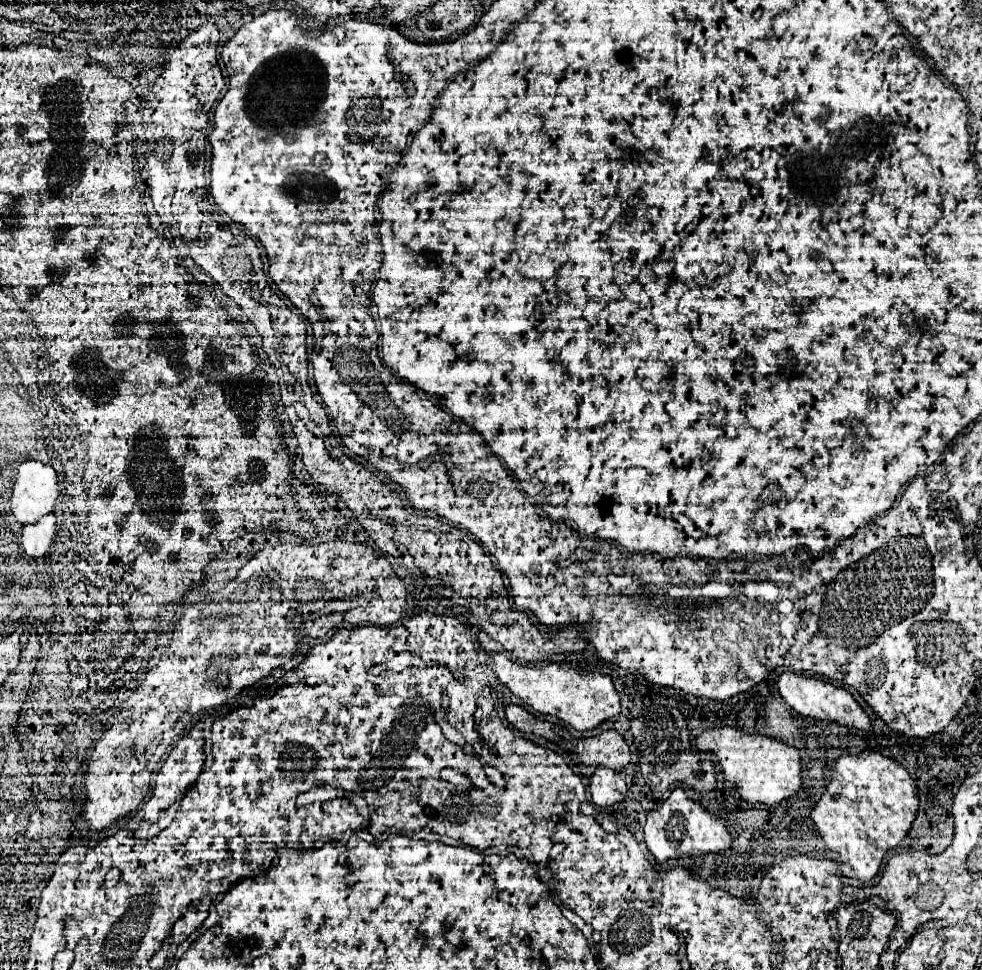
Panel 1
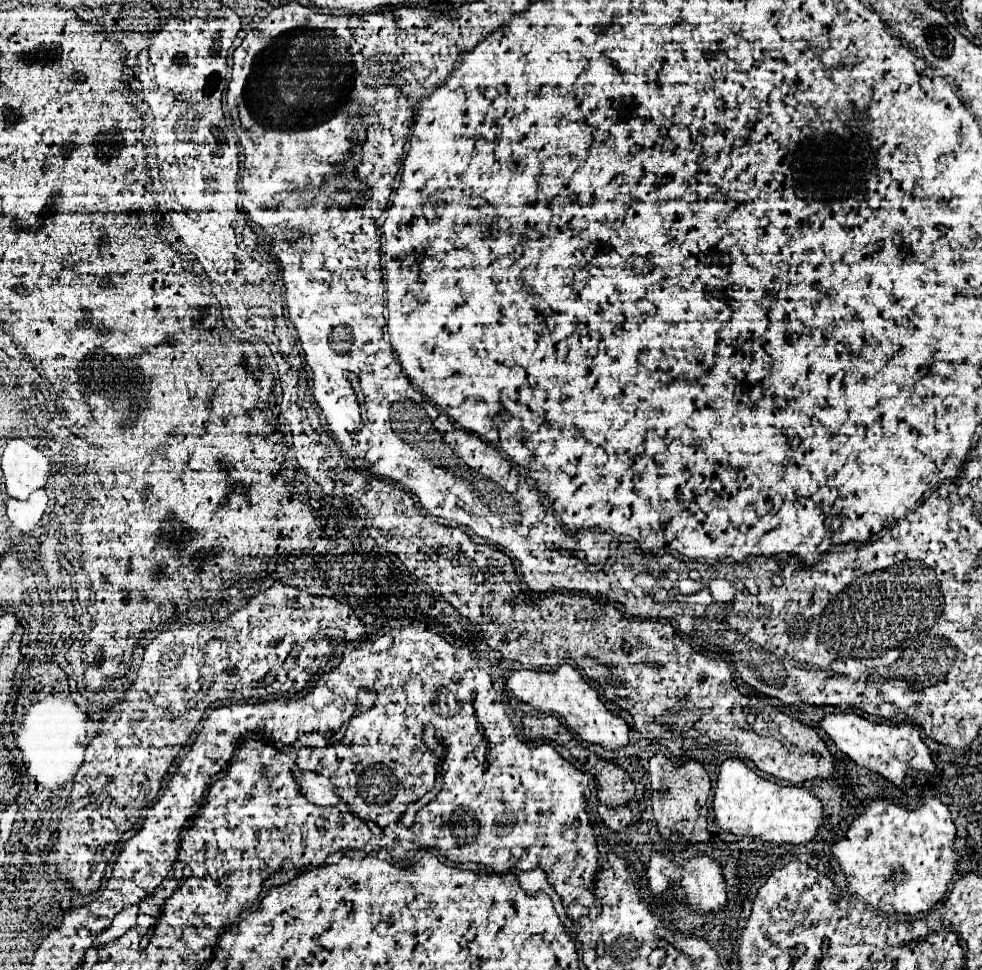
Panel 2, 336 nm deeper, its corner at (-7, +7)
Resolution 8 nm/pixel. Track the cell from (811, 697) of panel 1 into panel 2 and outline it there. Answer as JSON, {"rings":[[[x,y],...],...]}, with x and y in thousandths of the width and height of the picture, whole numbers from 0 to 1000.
{"rings":[[[863,734],[863,736],[840,736],[834,742],[834,751],[838,751],[838,755],[850,765],[850,769],[858,777],[863,777],[869,786],[889,796],[895,796],[911,810],[920,808],[920,802],[926,792],[936,792],[946,798],[952,796],[952,788],[948,784],[946,771],[938,765],[934,751],[928,746],[918,746],[918,748],[893,746],[893,744],[877,740],[875,736]]]}

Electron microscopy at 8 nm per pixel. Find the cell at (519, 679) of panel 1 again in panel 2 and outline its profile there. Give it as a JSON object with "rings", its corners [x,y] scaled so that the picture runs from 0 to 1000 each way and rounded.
{"rings":[[[579,685],[569,687],[565,693],[551,693],[551,691],[522,691],[516,701],[518,711],[524,715],[526,722],[543,726],[549,734],[563,734],[575,746],[592,759],[596,765],[610,767],[614,771],[626,773],[630,769],[636,769],[641,765],[641,748],[634,742],[634,738],[624,736],[616,730],[616,726],[610,720],[610,713],[600,707],[600,703]]]}

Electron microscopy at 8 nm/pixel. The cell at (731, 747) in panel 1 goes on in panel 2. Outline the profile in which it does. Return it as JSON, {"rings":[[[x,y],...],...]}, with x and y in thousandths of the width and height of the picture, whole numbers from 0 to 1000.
{"rings":[[[740,781],[732,792],[726,835],[730,852],[748,862],[767,862],[783,870],[822,870],[838,847],[838,833],[832,821],[820,810],[801,812],[775,802],[755,781]]]}

